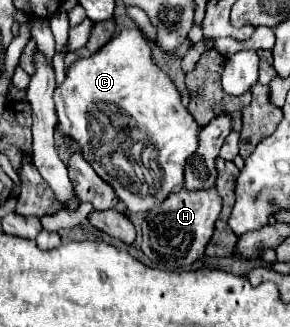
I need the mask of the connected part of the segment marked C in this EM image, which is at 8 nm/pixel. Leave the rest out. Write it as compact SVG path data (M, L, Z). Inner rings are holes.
M123 30L111 42L107 42L99 52L91 54L89 58L79 58L75 60L67 70L65 70L65 80L63 84L57 86L55 90L55 108L57 108L57 132L63 136L71 136L79 148L83 158L93 166L93 170L115 190L115 194L123 200L123 204L129 208L129 212L143 212L151 210L159 202L163 202L175 188L181 188L185 184L183 178L183 168L187 158L197 150L197 140L199 140L199 124L191 114L183 108L181 104L181 94L175 88L175 84L169 80L167 74L163 74L153 62L151 62L151 50L147 40L139 30ZM99 104L115 104L125 116L129 116L135 124L137 130L147 134L147 144L141 152L139 160L133 160L135 164L115 164L115 148L113 142L103 136L103 140L97 140L99 144L93 144L91 140L91 110Z

